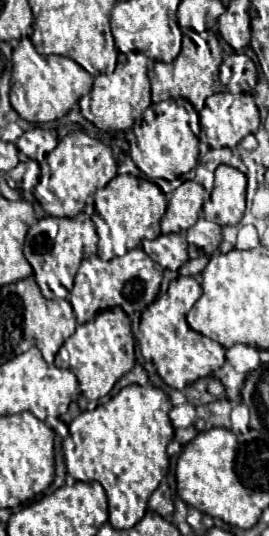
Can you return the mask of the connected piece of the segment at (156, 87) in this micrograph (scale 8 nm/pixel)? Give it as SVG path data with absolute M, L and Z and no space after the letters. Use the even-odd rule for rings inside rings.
M193 30L184 32L182 37L182 51L172 63L156 62L153 69L151 98L157 103L170 98L183 98L189 101L197 112L204 107L206 97L222 91L219 79L219 66L222 63L222 48L219 38L210 33L207 38ZM215 42L215 47L214 47Z

